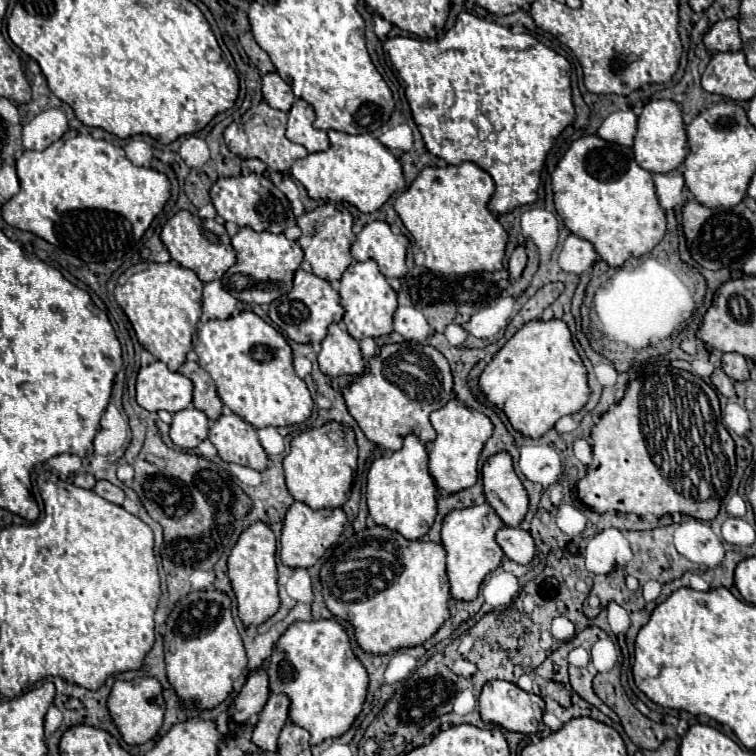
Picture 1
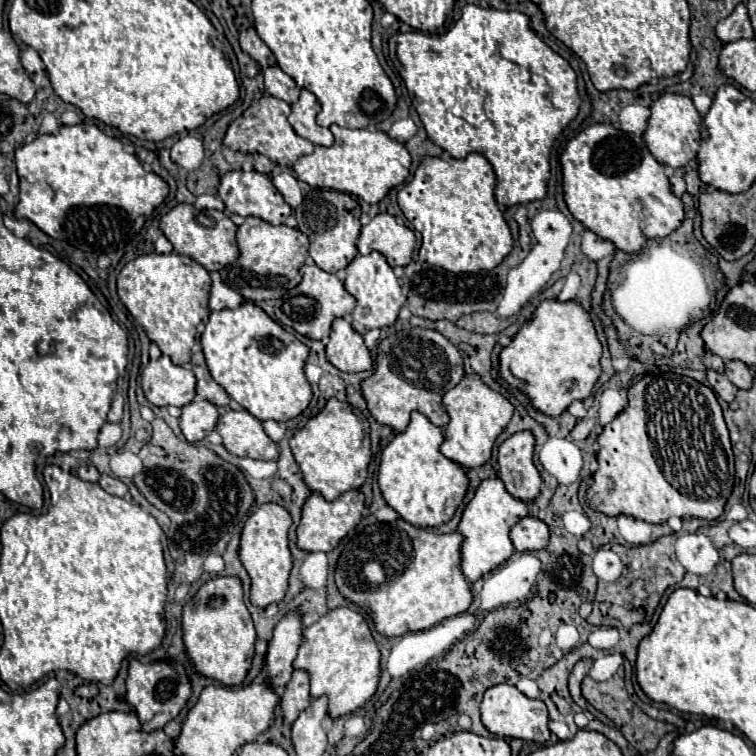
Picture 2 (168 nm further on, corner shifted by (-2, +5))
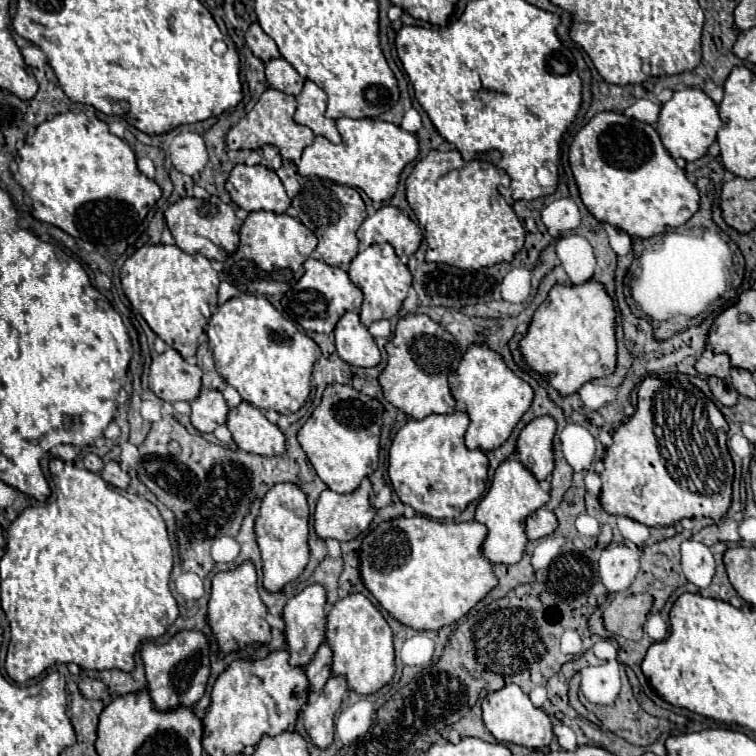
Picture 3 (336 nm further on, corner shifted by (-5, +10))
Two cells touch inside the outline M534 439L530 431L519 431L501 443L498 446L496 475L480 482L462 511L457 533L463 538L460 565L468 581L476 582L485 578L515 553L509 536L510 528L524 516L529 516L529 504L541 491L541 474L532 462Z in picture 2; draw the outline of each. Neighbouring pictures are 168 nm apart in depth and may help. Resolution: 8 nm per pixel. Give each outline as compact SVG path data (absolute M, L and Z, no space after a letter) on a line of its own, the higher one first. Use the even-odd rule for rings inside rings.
M519 431L508 437L498 446L496 471L508 493L529 504L539 495L542 484L541 474L532 462L534 439L530 431Z
M497 475L480 482L474 496L464 507L457 526L457 533L463 538L460 548L461 571L468 581L476 582L485 578L515 553L509 531L524 516L529 516L529 503L512 497Z

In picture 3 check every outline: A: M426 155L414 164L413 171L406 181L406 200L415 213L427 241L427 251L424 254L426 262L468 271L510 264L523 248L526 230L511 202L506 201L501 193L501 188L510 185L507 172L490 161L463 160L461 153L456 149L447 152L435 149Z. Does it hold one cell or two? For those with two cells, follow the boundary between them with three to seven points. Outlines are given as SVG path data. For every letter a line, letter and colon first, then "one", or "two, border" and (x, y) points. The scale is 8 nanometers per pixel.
A: one

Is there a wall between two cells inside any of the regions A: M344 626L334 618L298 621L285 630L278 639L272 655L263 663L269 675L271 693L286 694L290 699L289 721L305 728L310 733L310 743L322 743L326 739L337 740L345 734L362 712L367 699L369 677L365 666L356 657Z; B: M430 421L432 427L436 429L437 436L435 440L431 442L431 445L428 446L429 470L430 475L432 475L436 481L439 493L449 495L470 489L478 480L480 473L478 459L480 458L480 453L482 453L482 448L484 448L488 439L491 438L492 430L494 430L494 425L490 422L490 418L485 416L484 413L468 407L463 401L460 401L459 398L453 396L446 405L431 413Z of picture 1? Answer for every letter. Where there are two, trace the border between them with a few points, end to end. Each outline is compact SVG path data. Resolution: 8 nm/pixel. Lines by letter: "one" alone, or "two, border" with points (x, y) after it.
A: one
B: one

